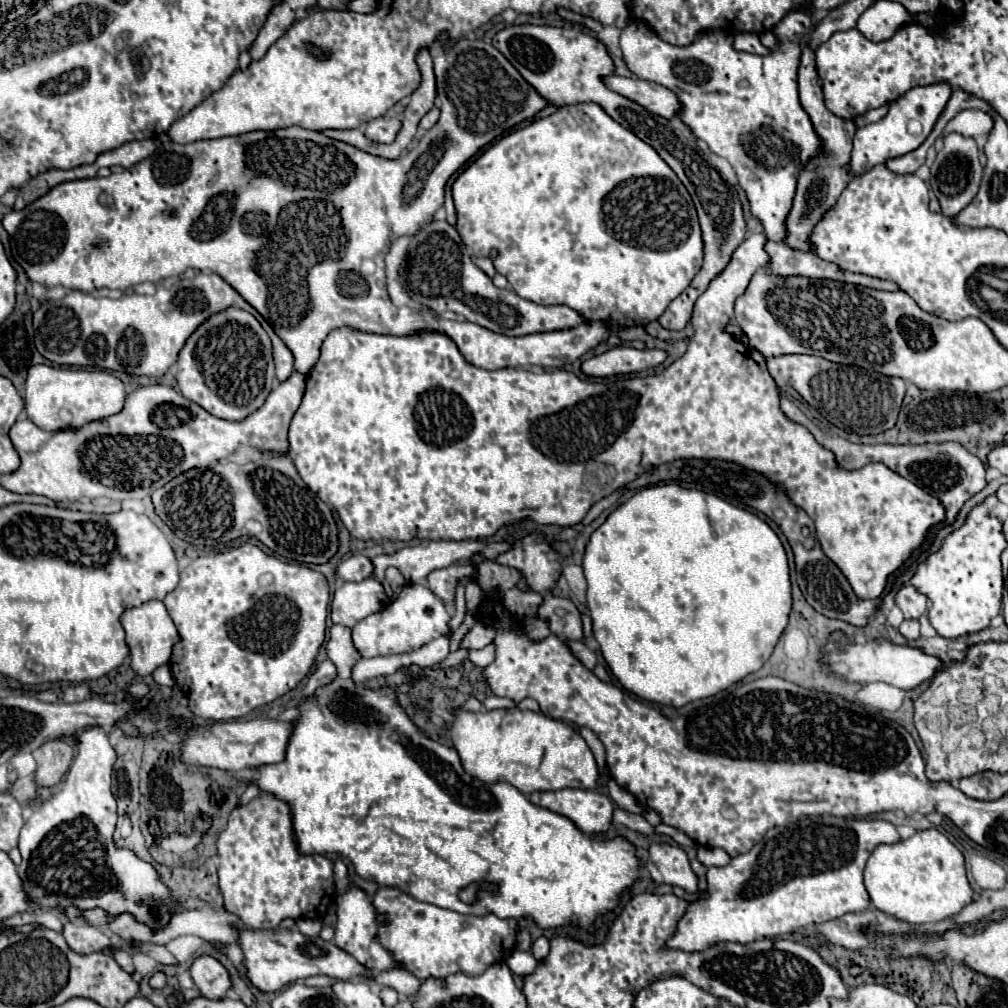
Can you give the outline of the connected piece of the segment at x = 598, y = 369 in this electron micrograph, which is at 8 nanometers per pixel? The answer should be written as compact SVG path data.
M615 346L590 360L582 362L582 372L594 378L608 378L616 374L632 374L654 368L666 360L664 350L638 350L627 346Z

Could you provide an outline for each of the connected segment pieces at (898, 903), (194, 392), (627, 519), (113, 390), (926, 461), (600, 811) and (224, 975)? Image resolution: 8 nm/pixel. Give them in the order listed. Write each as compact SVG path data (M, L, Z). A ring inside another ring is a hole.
M936 828L920 830L912 838L900 840L898 844L878 846L868 858L864 884L878 910L912 924L940 922L958 914L974 900L962 852Z
M240 308L216 312L186 340L178 356L178 390L216 418L244 420L256 412L272 390L274 360L272 342L260 322Z
M658 484L658 486L642 488L632 498L628 498L624 504L620 504L604 520L604 524L592 532L592 536L586 544L582 568L584 568L586 582L588 582L586 604L588 604L590 618L592 618L592 632L600 644L602 656L608 662L612 674L618 678L618 682L628 692L634 692L636 696L640 696L648 702L668 704L674 708L680 708L680 706L700 700L700 698L714 696L720 690L726 690L734 682L742 680L746 674L760 670L764 666L764 662L770 658L782 630L786 628L788 614L792 608L788 558L786 558L784 546L778 540L776 532L764 520L760 520L756 514L752 514L748 510L736 508L714 494L682 488L678 484Z
M36 364L28 368L26 376L26 394L24 408L28 418L42 430L66 430L82 428L92 420L106 418L122 410L126 390L120 378L110 372L92 372L92 370L72 370L72 368L54 368L46 364Z
M782 398L780 400L780 408L784 412L784 416L788 416L792 422L804 426L810 430L810 434L816 438L816 442L834 452L836 456L836 462L840 468L844 470L858 470L870 462L882 462L886 464L890 470L898 472L902 478L914 482L918 488L926 490L930 496L936 496L940 500L940 504L944 506L946 510L946 518L944 518L944 524L952 524L958 510L962 508L962 504L974 494L974 492L980 492L984 486L986 486L986 466L974 456L970 454L966 448L962 448L960 444L922 444L922 446L896 446L896 444L854 444L854 442L848 442L844 438L838 438L838 436L824 436L824 432L812 424L788 398Z
M562 788L554 792L534 792L530 794L530 802L566 816L584 834L606 832L612 824L612 800L596 790Z
M198 956L190 966L190 976L202 996L210 1000L222 1000L232 988L228 970L212 956Z

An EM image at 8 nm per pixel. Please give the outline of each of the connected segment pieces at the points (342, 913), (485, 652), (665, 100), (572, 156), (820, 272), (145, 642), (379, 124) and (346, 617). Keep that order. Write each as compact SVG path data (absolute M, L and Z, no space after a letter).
M350 888L348 892L344 892L342 896L338 896L336 900L338 908L336 908L336 924L334 924L334 944L338 948L342 948L344 952L352 954L360 964L382 972L382 970L390 970L396 966L396 960L384 952L384 948L376 942L376 910L372 906L372 900L358 888Z
M490 644L490 646L482 648L482 650L470 650L470 652L466 654L466 658L468 658L474 666L484 668L484 666L488 666L488 664L494 660L494 646Z
M616 74L604 76L602 80L610 90L622 94L628 100L634 100L636 104L644 106L648 112L654 112L668 120L674 118L680 110L680 102L676 94L656 82L648 82L642 78L622 78Z
M572 104L562 106L558 112L534 120L532 124L514 130L492 144L486 152L482 152L452 184L452 198L456 206L456 230L464 244L470 248L472 256L492 256L496 270L508 278L512 278L512 288L518 296L532 300L536 304L564 304L576 310L586 322L606 322L612 330L622 330L638 324L648 324L656 320L666 306L688 288L692 278L702 266L702 234L696 216L696 208L684 184L672 172L672 168L658 156L658 152L634 136L630 130L612 120L598 104Z
M768 240L764 244L764 250L770 256L768 270L774 276L808 276L808 278L830 278L830 280L846 280L850 284L860 284L866 288L876 288L876 290L898 290L898 286L890 280L880 280L872 278L866 274L854 274L854 272L844 272L836 264L826 262L818 258L814 252L800 252L788 248L784 242L772 242Z
M148 600L146 604L142 604L138 608L124 610L124 614L120 616L120 624L126 632L126 644L130 650L130 668L138 676L148 676L158 666L168 664L170 654L172 654L172 646L178 640L178 632L176 632L172 618L168 616L166 606L160 600Z
M376 118L376 120L370 120L366 124L364 136L370 138L372 142L388 144L396 138L398 130L400 130L400 120L396 120L396 118Z
M376 578L362 582L344 582L332 598L332 622L342 626L354 626L358 620L382 608L386 592Z

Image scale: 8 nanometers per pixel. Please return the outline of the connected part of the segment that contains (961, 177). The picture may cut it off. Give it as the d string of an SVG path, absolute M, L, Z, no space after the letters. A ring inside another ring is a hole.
M946 134L944 136L944 146L938 150L934 164L930 166L930 182L928 188L934 192L934 196L940 202L942 214L944 216L956 216L962 208L966 208L972 198L978 192L980 180L982 180L982 164L978 160L978 146L974 142L974 138L970 136L962 136L962 134Z

